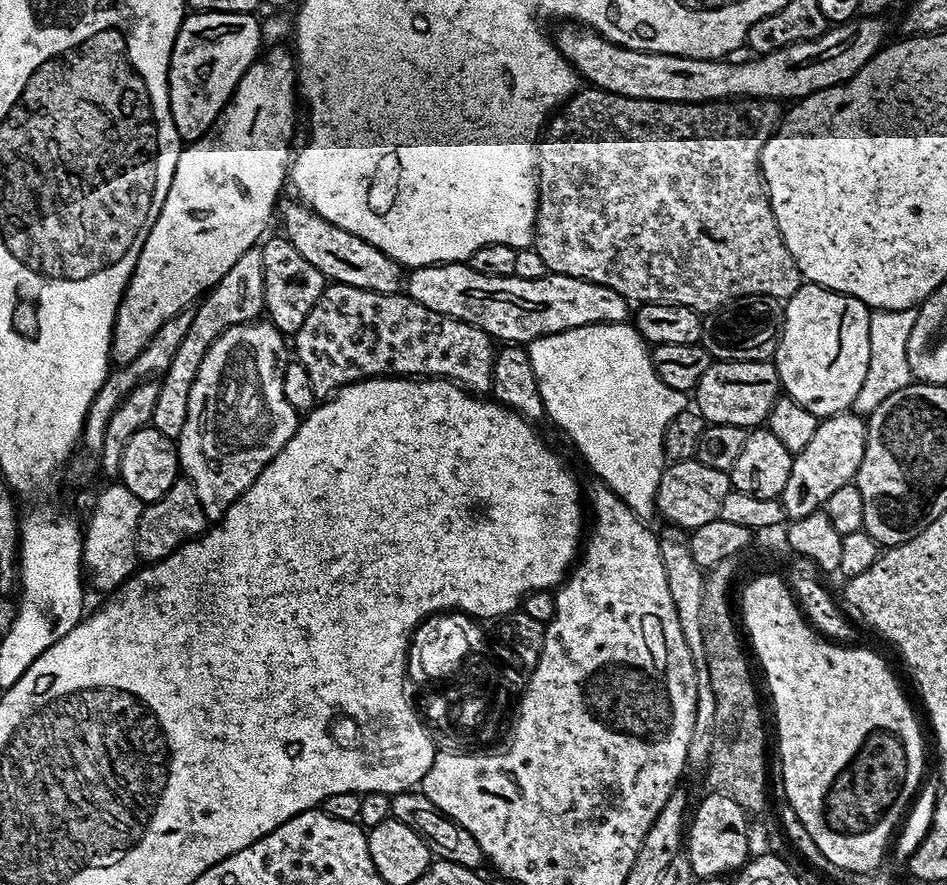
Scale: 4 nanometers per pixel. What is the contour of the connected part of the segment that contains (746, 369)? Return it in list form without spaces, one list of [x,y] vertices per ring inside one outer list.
[[[718,360],[702,374],[694,389],[694,408],[708,424],[729,424],[751,430],[767,421],[774,402],[782,395],[775,363],[766,360]]]

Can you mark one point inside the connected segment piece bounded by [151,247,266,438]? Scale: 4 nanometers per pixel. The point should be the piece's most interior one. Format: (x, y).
(239, 296)

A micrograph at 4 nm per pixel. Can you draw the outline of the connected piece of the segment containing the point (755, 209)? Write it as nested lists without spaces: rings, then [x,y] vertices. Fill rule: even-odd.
[[[584,86],[577,96],[576,93],[569,95],[562,105],[562,110],[557,111],[547,121],[539,137],[540,145],[537,143],[534,148],[538,193],[534,249],[544,261],[547,271],[566,274],[570,278],[582,278],[586,282],[598,282],[598,286],[610,286],[610,290],[618,290],[618,294],[637,305],[677,304],[701,314],[714,312],[723,304],[730,304],[741,296],[772,296],[778,301],[787,301],[788,297],[800,289],[802,277],[792,252],[786,250],[782,230],[778,230],[774,210],[768,201],[764,177],[760,175],[762,146],[766,146],[766,142],[776,130],[780,116],[778,108],[779,105],[775,101],[767,98],[737,98],[706,104],[635,100],[591,86]]]

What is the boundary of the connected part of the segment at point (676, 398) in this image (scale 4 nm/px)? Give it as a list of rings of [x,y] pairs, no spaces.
[[[628,322],[623,324],[587,324],[586,326],[578,326],[558,334],[540,336],[537,340],[531,341],[527,345],[527,349],[530,366],[534,366],[534,374],[536,375],[538,390],[544,403],[547,419],[549,421],[552,419],[572,439],[572,444],[580,451],[581,458],[592,467],[592,472],[596,475],[595,479],[599,483],[605,484],[614,494],[618,494],[622,498],[622,502],[626,502],[626,506],[630,506],[630,510],[635,516],[641,518],[655,517],[657,515],[656,490],[660,481],[660,475],[664,473],[666,467],[664,431],[668,423],[674,418],[674,414],[683,412],[689,407],[690,400],[685,393],[675,392],[673,388],[666,386],[666,382],[662,382],[662,378],[658,378],[658,374],[652,365],[652,353],[649,345],[644,337],[640,335],[640,331]]]

